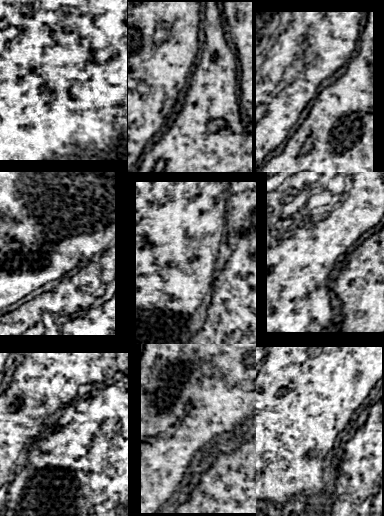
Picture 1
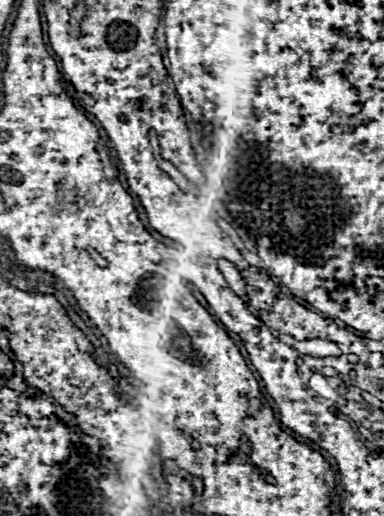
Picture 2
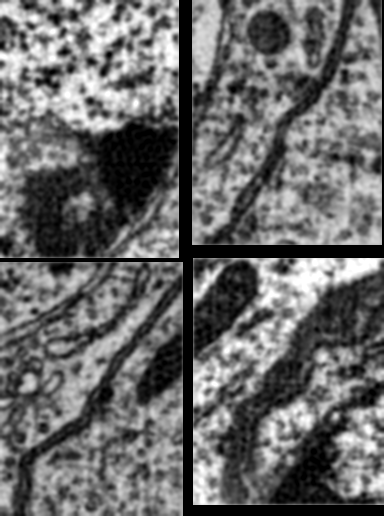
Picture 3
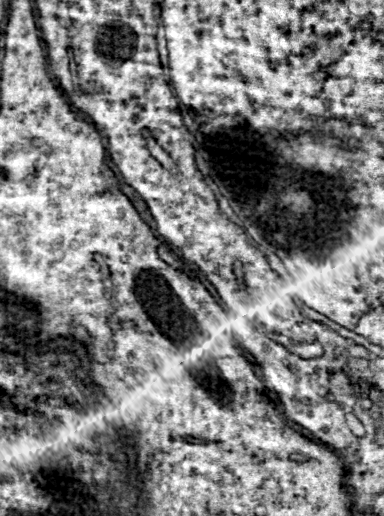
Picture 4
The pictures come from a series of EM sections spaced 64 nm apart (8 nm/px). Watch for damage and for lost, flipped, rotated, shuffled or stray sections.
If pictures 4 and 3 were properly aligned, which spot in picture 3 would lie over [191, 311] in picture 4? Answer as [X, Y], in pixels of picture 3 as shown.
[198, 303]

